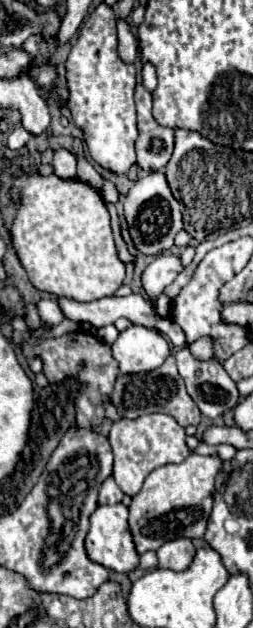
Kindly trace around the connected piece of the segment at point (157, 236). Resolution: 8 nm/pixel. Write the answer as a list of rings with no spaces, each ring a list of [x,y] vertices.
[[[151,172],[145,178],[139,178],[125,196],[123,212],[129,224],[133,246],[145,256],[157,256],[171,250],[173,238],[177,236],[177,232],[183,230],[179,202],[173,198],[163,172]]]

